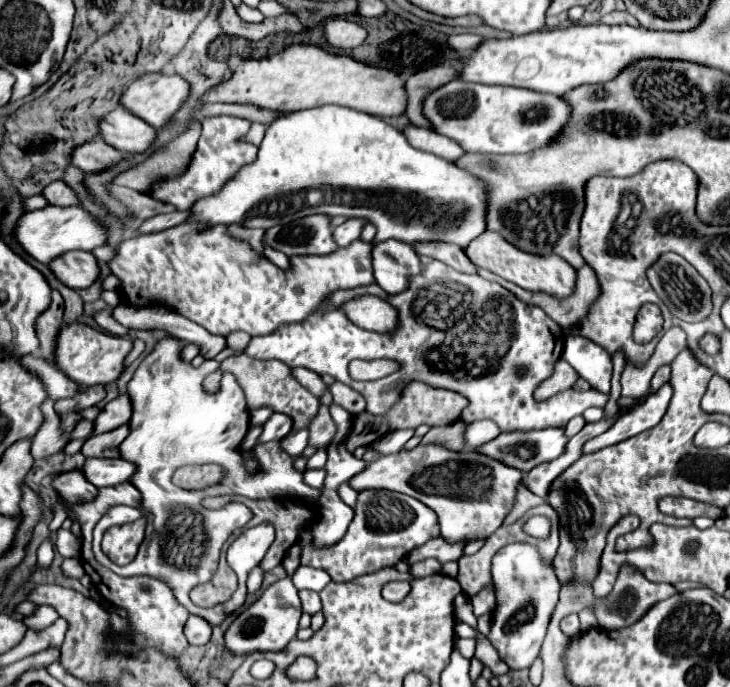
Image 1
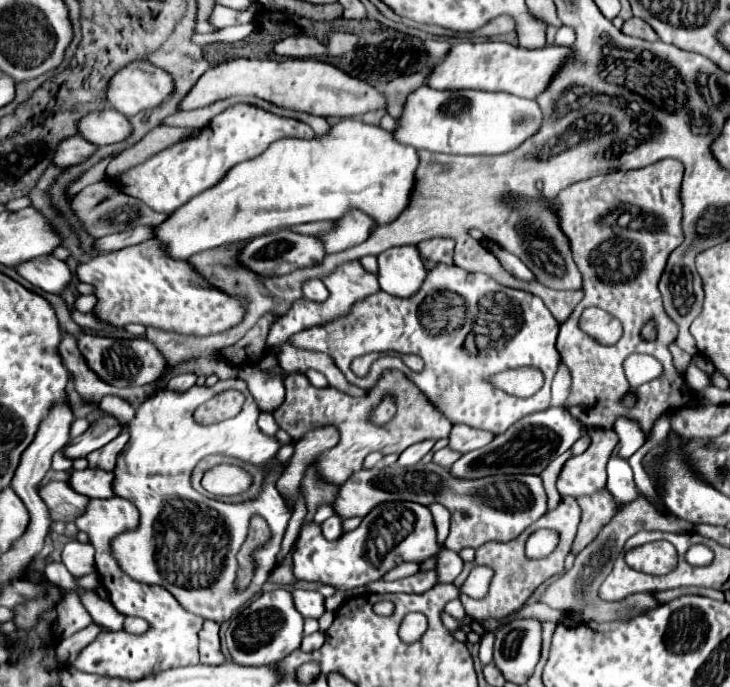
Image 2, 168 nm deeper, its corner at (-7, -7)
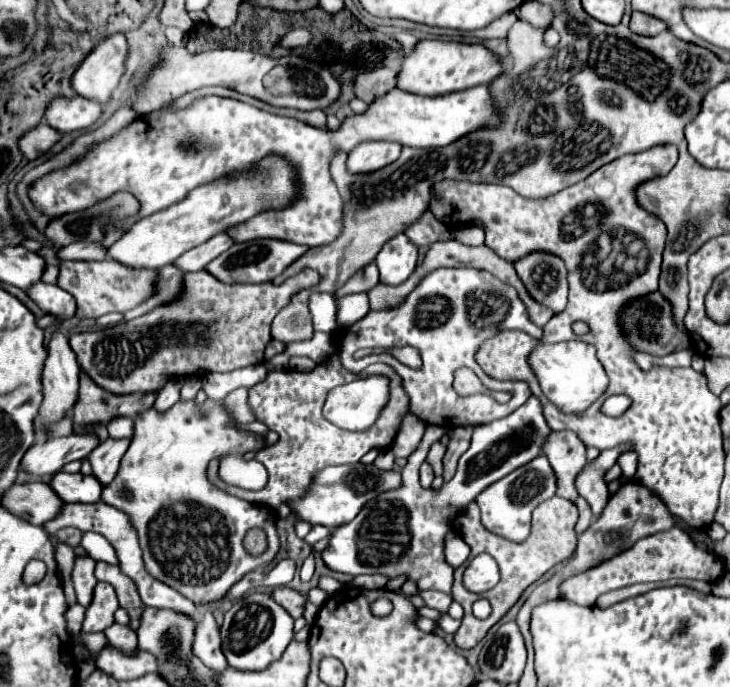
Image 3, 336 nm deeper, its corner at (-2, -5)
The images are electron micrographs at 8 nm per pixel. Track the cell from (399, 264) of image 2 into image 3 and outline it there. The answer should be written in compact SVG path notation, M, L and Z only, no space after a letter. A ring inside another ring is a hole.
M401 233L383 245L375 257L375 265L379 267L381 283L399 285L417 267L417 247Z

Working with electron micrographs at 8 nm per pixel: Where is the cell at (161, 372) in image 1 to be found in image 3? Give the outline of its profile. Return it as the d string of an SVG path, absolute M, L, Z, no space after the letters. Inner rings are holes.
M187 401L187 403L173 405L165 413L157 413L153 409L141 413L135 419L135 435L127 453L121 459L117 477L107 487L103 487L101 493L103 503L129 515L131 525L137 529L139 535L145 569L149 569L149 573L153 573L155 579L177 589L193 603L203 603L203 605L223 599L233 583L237 583L245 573L265 567L279 551L275 515L271 509L261 505L251 505L223 491L219 493L219 489L215 489L207 481L207 475L205 475L207 485L197 487L197 489L203 487L203 493L199 491L199 497L195 497L195 493L191 497L191 465L209 465L211 459L227 455L229 451L255 451L265 445L259 435L239 431L233 427L233 423L235 421L227 417L227 413L223 411L221 401L219 403L207 401L201 407L195 405L193 401ZM253 527L263 529L267 535L267 549L261 555L249 555L247 549L243 547L243 537Z

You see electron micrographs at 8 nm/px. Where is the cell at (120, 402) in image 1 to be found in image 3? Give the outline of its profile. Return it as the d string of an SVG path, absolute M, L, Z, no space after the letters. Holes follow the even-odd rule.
M69 435L37 443L25 453L23 469L37 477L55 475L67 463L85 459L97 447L95 435Z

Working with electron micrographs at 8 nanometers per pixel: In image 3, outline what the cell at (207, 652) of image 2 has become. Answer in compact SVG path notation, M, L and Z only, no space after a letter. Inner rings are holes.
M211 611L203 615L203 619L197 623L195 629L195 641L193 641L193 653L211 669L227 669L227 659L221 651L221 635L217 621Z

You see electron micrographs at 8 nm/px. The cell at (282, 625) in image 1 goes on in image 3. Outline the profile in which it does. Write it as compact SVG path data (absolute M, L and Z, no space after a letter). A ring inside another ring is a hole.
M253 593L237 601L227 613L221 625L223 653L231 667L239 671L261 671L277 661L293 639L293 617L277 605L271 595Z

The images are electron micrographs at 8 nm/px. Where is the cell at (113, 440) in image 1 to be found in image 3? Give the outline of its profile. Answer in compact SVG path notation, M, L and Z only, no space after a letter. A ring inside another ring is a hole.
M107 439L89 455L93 465L93 475L101 481L101 485L109 485L117 475L121 457L129 447L129 439Z

